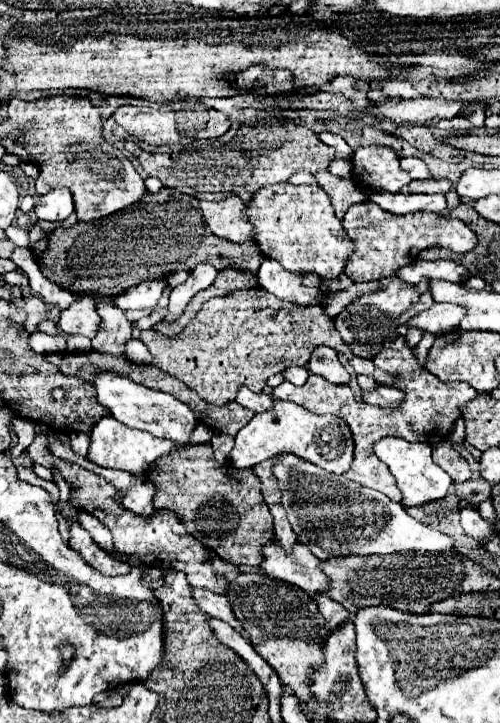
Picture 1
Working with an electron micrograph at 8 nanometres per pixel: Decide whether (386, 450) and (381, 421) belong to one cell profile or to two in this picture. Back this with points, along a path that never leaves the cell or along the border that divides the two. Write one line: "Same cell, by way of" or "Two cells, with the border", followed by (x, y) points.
Two cells, with the border (390, 470), (384, 462), (376, 461), (374, 453), (375, 444), (380, 442), (380, 439), (385, 439), (386, 437), (404, 439)

